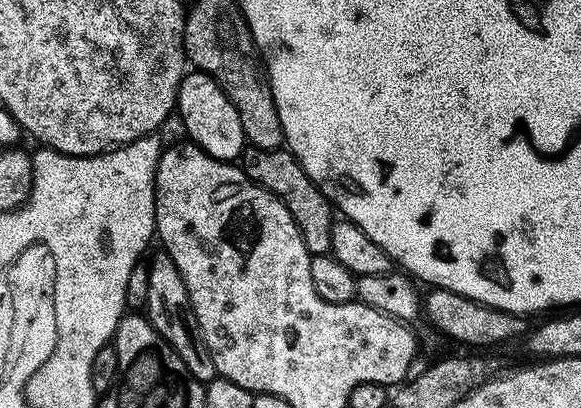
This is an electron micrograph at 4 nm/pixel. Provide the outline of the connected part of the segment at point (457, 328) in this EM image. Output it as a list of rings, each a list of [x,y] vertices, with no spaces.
[[[432,287],[429,290],[429,295],[426,294],[422,299],[422,315],[423,318],[428,318],[428,323],[436,331],[441,331],[448,339],[453,339],[456,343],[465,343],[465,348],[468,349],[484,349],[480,347],[496,347],[499,343],[508,343],[511,339],[519,340],[521,336],[525,334],[526,323],[525,316],[515,315],[509,311],[503,311],[502,309],[494,309],[490,305],[485,303],[479,303],[474,301],[470,297],[462,297],[462,293],[454,293],[453,291],[447,291],[441,287]]]

